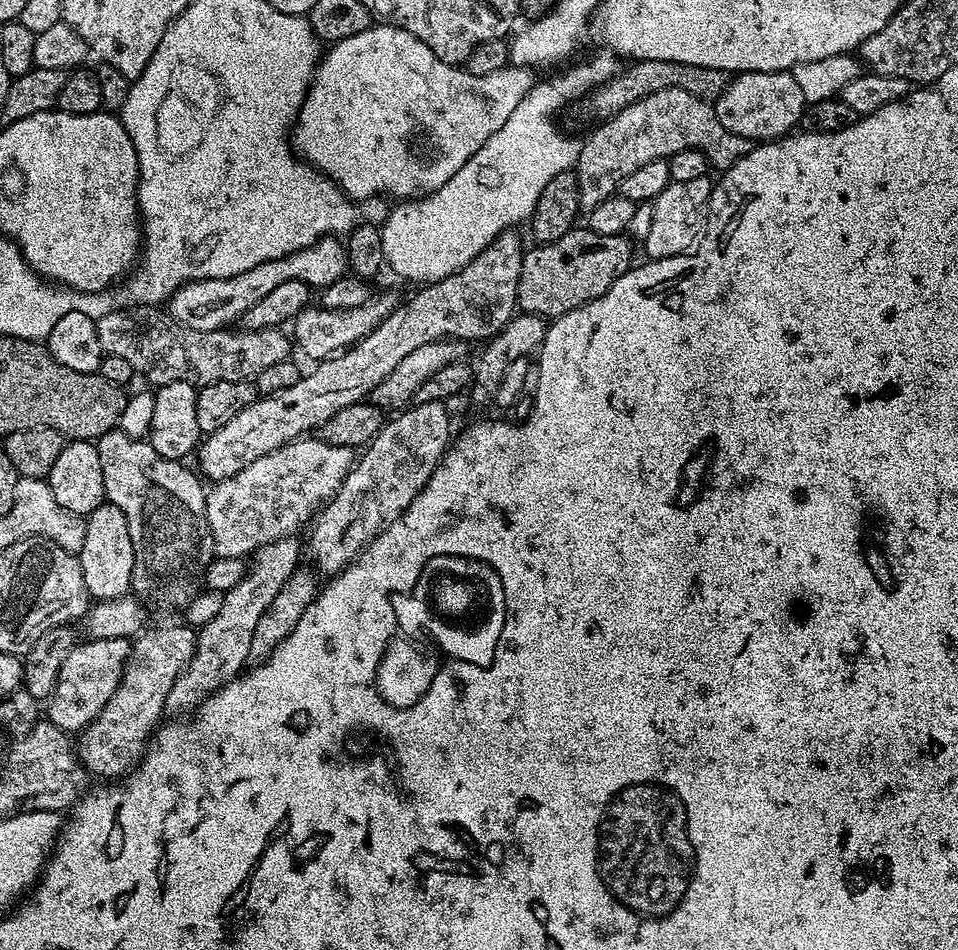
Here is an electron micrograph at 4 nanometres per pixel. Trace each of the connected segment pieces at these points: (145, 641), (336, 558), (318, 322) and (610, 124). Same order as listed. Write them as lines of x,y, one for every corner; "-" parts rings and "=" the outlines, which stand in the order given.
183,623
169,628
152,628
141,631
131,641
128,649
128,664
124,667
124,679
118,690
102,706
98,718
90,722
78,736
78,755
93,777
123,778
135,769
152,739
154,731
165,715
164,703
174,682
190,662
196,649
195,627
=
438,400
413,403
393,415
396,417
393,420
391,417
359,453
342,486
320,509
311,525
312,537
308,544
306,540
306,552
312,555
317,573
325,572
328,578
335,576
356,558
377,532
381,532
391,520
397,520
424,489
430,474
448,451
453,435
444,406
=
380,292
369,295
362,306
343,308
342,310
330,310
319,306
309,306
302,309
291,321
290,336
296,344
312,359
312,362
327,360
357,344
362,338
366,338
383,322
398,303
398,297
392,292
=
673,88
649,94
595,126
588,137
583,137
574,165
580,206
584,210
591,210
604,199
617,195
622,178
638,170
638,166
667,160
678,154
678,150
698,150
713,169
723,170
734,166
738,158
746,158
757,146
757,141
726,130
709,101

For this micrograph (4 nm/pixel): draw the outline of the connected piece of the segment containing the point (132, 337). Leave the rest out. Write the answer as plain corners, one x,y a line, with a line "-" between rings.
125,306
115,308
110,314
106,314
100,320
96,321
96,330
98,334
98,342
102,346
105,356
113,356
114,358
126,358
126,362
130,362
133,373
137,377
145,376
152,383
152,386
169,384
170,382
190,382
196,389
204,388
207,384
213,384
221,380
222,382
238,382
239,380
255,381
258,374
262,374
262,370
267,370
269,366
274,366
274,362
282,362
289,359
288,344
290,348
290,336
287,331
280,328
263,328
262,330
221,330
219,332
203,332
202,330
190,330
186,326
182,326
178,321
172,319
167,311
161,310
156,306

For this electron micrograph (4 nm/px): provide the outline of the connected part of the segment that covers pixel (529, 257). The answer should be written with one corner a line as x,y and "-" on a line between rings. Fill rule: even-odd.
577,226
552,243
533,245
524,253
516,291
517,307
555,318
600,297
632,267
633,243
622,234
604,235

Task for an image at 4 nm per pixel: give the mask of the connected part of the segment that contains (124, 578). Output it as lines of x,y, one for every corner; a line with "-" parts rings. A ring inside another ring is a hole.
107,502
87,516
86,542
78,554
82,566
82,578
86,580
86,590
93,601
109,600
129,595
134,570
134,542
130,542
130,529
126,527
126,514
118,506

